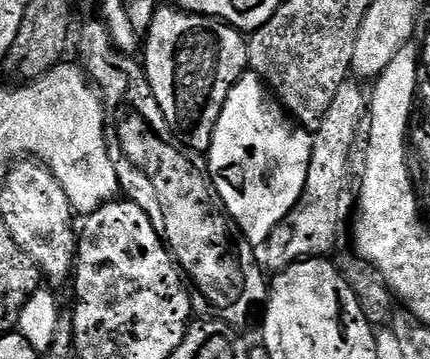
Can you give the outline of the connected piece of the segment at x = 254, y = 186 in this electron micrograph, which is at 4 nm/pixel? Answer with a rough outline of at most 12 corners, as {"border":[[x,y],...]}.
{"border":[[230,88],[208,171],[253,248],[302,196],[313,135]]}

